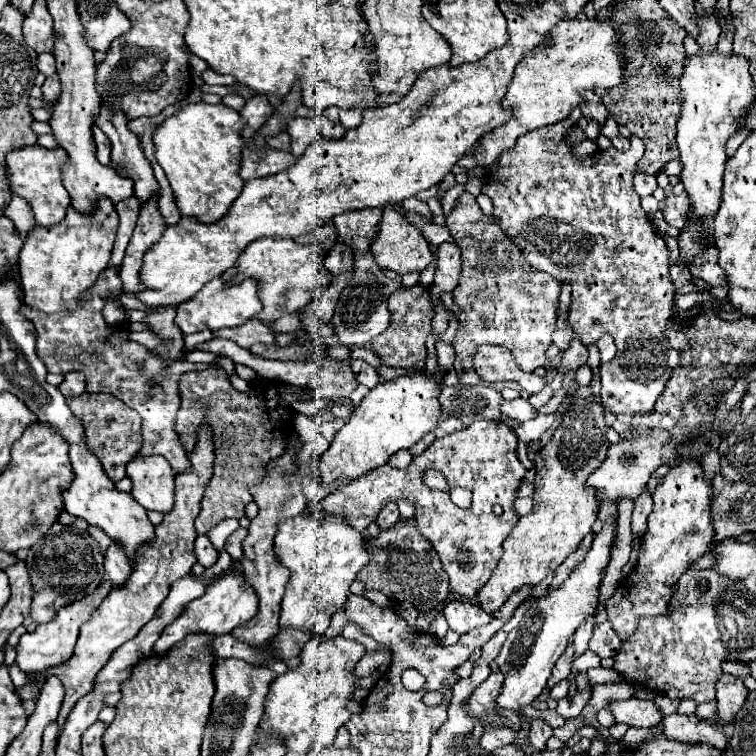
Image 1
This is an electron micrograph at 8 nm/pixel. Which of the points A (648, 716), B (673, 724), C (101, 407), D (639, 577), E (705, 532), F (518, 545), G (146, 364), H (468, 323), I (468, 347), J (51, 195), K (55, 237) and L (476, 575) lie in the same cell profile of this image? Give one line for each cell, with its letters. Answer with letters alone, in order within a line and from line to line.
A
B
C
D E
F
G
H I
J
K
L

